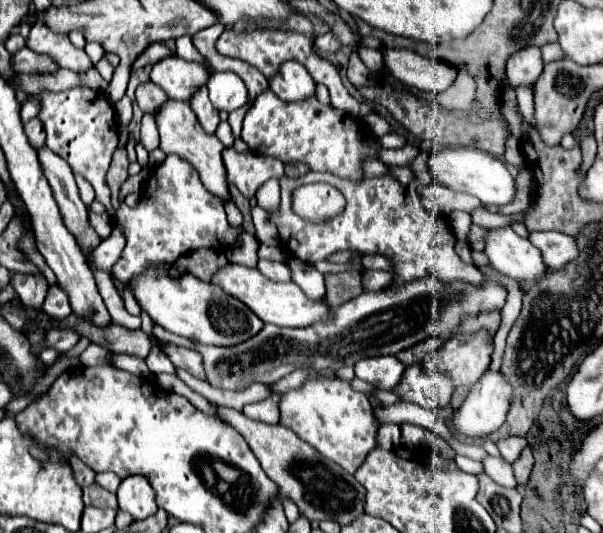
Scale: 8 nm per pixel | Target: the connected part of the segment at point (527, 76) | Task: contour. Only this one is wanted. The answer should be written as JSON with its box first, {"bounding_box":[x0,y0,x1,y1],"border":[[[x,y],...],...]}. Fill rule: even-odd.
{"bounding_box":[507,47,543,87],"border":[[[525,47],[525,51],[515,51],[507,59],[507,77],[511,87],[517,85],[533,87],[541,71],[543,71],[543,61],[539,47]]]}

